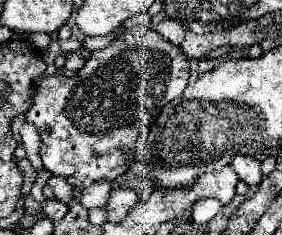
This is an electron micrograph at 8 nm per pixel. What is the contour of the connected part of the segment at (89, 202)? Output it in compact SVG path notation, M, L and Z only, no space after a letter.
M111 180L95 182L95 184L91 184L89 188L83 190L81 204L83 204L83 206L89 206L89 208L105 206L105 202L109 200L109 192L111 192Z

